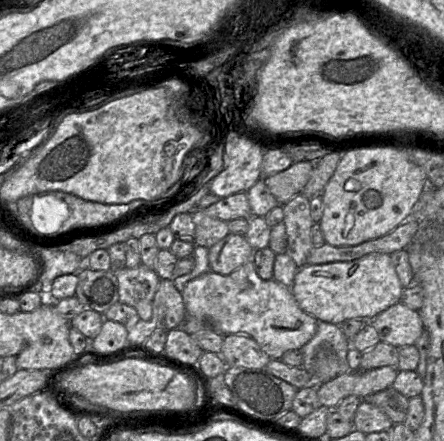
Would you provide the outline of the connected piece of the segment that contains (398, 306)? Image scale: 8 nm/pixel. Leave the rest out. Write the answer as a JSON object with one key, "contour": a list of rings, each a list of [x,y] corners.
{"contour":[[[401,301],[379,313],[370,321],[380,341],[397,348],[414,345],[425,330],[419,311],[410,309]]]}

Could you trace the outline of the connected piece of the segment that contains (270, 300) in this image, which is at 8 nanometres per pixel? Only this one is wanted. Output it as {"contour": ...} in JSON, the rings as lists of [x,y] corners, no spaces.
{"contour":[[[252,261],[229,275],[201,274],[185,285],[181,295],[187,317],[206,322],[222,335],[249,335],[271,359],[281,360],[287,351],[300,349],[317,330],[317,319],[300,308],[291,289],[274,279],[261,279]]]}

